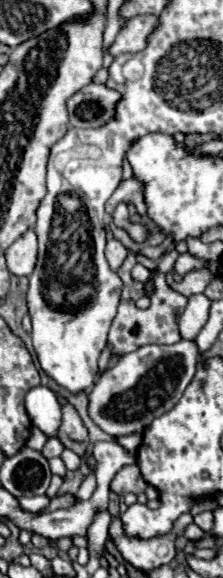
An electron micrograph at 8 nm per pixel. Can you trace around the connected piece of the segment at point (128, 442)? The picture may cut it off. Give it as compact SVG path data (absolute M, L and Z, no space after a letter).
M126 434L126 436L114 436L114 440L128 452L134 452L140 446L142 436L140 434Z

